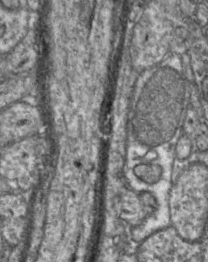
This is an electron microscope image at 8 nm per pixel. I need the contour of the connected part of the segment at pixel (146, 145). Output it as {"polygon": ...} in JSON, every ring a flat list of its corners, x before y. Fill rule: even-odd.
{"polygon":[[168,54,159,64,142,71,135,83,127,116,124,177,138,194,150,192,156,199,155,211,138,226,130,228,130,238,141,243,154,232,171,225,169,196,175,146,183,134,183,122,190,106,190,82,184,75,180,55]]}

